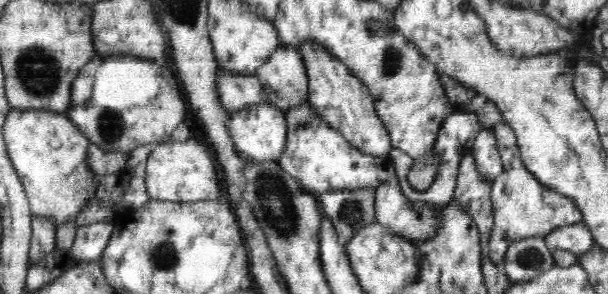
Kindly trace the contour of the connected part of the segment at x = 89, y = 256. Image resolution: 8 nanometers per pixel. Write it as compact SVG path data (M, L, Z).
M96 222L78 228L71 247L72 255L79 261L100 263L112 231L112 222Z

